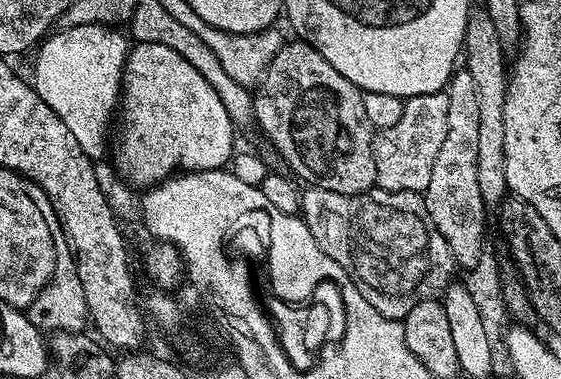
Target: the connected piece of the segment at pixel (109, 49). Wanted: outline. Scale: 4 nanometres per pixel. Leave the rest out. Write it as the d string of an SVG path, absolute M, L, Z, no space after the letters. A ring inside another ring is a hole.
M70 24L63 32L54 30L37 45L38 57L34 60L34 78L32 85L44 100L56 112L58 117L76 134L80 150L91 158L99 158L106 152L106 131L110 128L110 119L115 119L116 109L122 95L122 72L126 69L126 55L132 44L125 35L121 36L117 27L109 24L89 24L80 26Z

